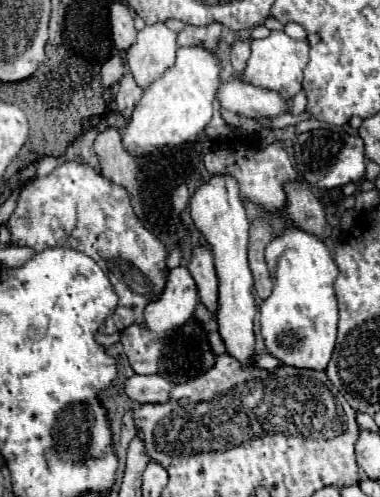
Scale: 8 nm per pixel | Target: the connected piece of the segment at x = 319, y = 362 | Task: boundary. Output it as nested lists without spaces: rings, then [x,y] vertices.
[[[289,228],[267,246],[265,260],[273,276],[273,292],[259,310],[261,336],[267,352],[287,366],[325,370],[335,348],[339,318],[333,292],[339,270],[329,248],[317,236]]]

